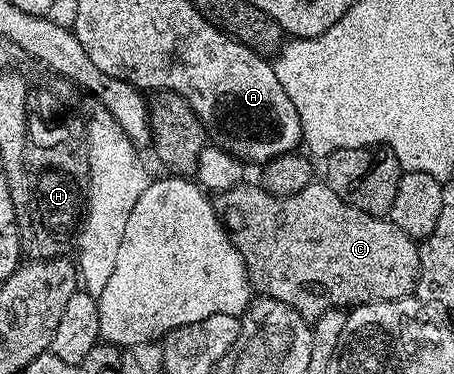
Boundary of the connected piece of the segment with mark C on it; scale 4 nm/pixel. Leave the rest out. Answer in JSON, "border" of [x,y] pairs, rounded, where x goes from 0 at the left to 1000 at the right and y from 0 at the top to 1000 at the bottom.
{"border":[[[716,484],[683,487],[678,503],[661,503],[661,513],[623,529],[595,519],[568,492],[513,497],[509,508],[487,511],[469,545],[480,586],[537,695],[553,767],[570,789],[634,813],[676,856],[700,850],[725,829],[892,797],[921,762],[923,650],[872,610],[857,580],[813,572],[749,535]]]}

